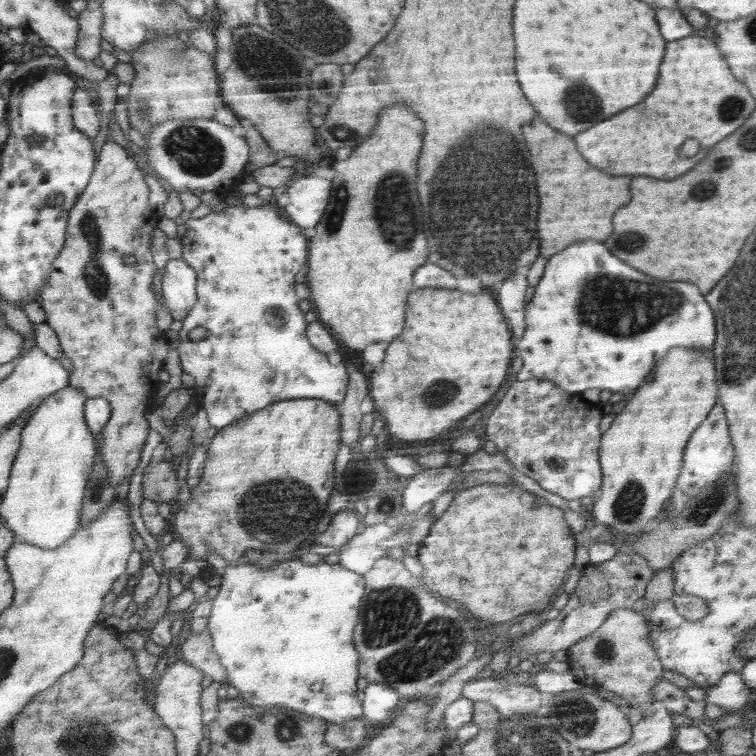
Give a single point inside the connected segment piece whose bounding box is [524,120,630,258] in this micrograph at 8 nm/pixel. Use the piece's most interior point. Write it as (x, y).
(577, 201)

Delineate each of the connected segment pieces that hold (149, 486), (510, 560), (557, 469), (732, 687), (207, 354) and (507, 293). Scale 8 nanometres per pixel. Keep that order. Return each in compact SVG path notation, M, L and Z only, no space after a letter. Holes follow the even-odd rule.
M151 462L144 469L142 477L143 498L152 502L177 502L177 470L172 463Z
M515 482L512 483L506 483L504 484L480 484L478 486L467 486L466 489L462 489L462 492L458 492L456 494L456 498L452 500L450 503L450 508L448 510L444 511L442 516L432 524L432 530L430 530L430 534L424 538L424 540L421 541L420 544L417 545L416 548L413 549L413 553L417 555L418 560L421 562L422 566L424 567L424 578L420 580L424 586L426 586L427 590L430 590L435 595L438 596L438 594L442 594L443 597L446 596L450 599L454 598L454 600L458 600L460 604L463 606L466 606L468 610L473 614L474 619L473 620L479 620L479 623L485 622L486 625L493 625L498 624L501 622L510 622L513 618L524 618L524 614L532 614L532 613L540 613L542 610L552 610L552 606L554 606L554 602L556 602L556 599L558 596L560 596L561 592L564 591L564 586L568 586L568 578L572 578L572 568L576 566L576 550L580 550L580 546L576 546L576 532L572 532L572 529L566 524L566 518L564 518L564 509L560 509L558 507L554 507L547 503L545 501L545 504L535 504L536 495L532 494L524 489L521 488L519 484L515 484Z
M540 379L515 381L504 398L498 402L482 432L486 441L493 442L498 452L504 453L508 461L520 473L536 481L544 490L558 494L564 499L576 500L584 496L595 497L600 490L602 474L598 464L600 446L600 410L592 402L584 402L581 393L568 393L555 383Z
M728 672L706 693L706 704L722 706L727 714L734 714L738 710L744 713L744 704L752 696L752 690L744 683L743 675L739 672Z
M270 201L254 208L244 205L229 208L226 206L221 212L211 212L203 218L198 219L190 218L186 221L185 226L187 227L187 231L185 235L180 238L181 257L190 263L198 274L198 301L197 304L191 308L191 312L181 320L182 328L177 332L180 339L177 351L181 356L183 370L194 376L195 387L193 390L196 392L196 396L200 398L200 402L203 400L204 404L202 404L202 409L208 413L208 422L210 422L212 428L220 431L220 429L224 429L224 427L230 425L230 422L235 422L236 420L240 420L240 418L247 418L262 410L262 408L266 408L266 406L271 406L276 402L280 402L280 400L288 400L288 398L316 398L318 400L326 400L326 402L338 402L338 404L341 404L346 397L347 385L350 381L348 368L346 368L348 364L331 364L325 353L320 352L310 344L307 337L308 324L306 324L306 320L304 320L304 314L298 310L298 298L296 298L296 292L294 292L294 286L296 286L296 278L294 278L294 276L300 272L302 264L306 262L306 256L309 256L309 250L306 250L306 248L309 248L309 244L306 242L304 234L302 234L302 229L298 228L296 223L290 224L288 220L280 218L280 216L276 214L276 210L272 208ZM198 326L204 326L204 328L208 330L208 336L206 339L195 343L188 338L188 332L194 330L194 328L198 328ZM222 390L224 390L224 398L230 398L232 410L226 410L226 402L224 402L224 404L208 404L210 400L214 400L214 394L220 394ZM214 406L224 406L224 416L222 416L222 418L228 418L228 412L230 412L232 420L211 420L210 415Z
M516 271L510 278L504 279L500 289L496 291L498 306L504 314L504 318L510 324L510 330L514 332L514 338L520 340L526 328L524 320L524 306L528 281L526 271Z

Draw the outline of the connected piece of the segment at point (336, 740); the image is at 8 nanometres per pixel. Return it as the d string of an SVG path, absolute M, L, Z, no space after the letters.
M362 717L353 718L353 720L347 720L340 724L329 723L328 728L332 728L332 730L327 730L325 733L326 741L332 746L340 748L341 751L346 750L346 748L352 748L348 751L364 748L370 736L370 732L366 732L364 726L371 728Z

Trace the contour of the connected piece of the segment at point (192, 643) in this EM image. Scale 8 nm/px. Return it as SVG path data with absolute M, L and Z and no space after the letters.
M206 629L200 635L192 633L184 643L178 647L182 651L183 660L191 662L192 666L198 667L204 674L221 685L227 682L227 672L220 664L219 656L214 652L210 633Z

